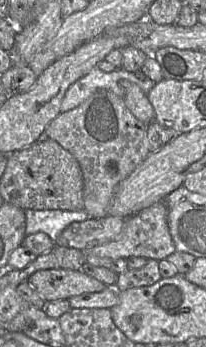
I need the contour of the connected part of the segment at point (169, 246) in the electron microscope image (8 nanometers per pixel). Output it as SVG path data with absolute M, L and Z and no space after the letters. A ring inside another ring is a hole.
M160 201L127 218L122 233L116 239L94 246L87 250L86 254L111 259L143 257L160 261L175 251L177 251L176 246L168 227L168 208L164 201Z

